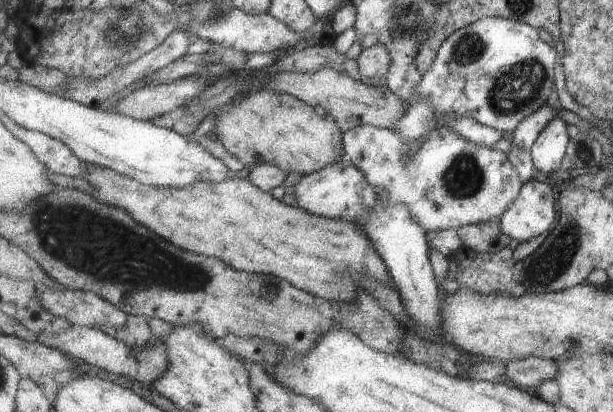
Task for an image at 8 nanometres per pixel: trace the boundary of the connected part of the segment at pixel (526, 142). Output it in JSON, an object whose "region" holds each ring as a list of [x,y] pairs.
{"region":[[[545,104],[534,114],[529,115],[519,123],[517,129],[513,132],[513,142],[519,147],[532,151],[533,145],[539,139],[540,133],[559,116],[558,109],[553,109]]]}

